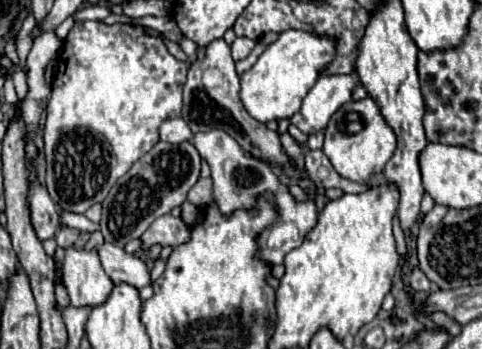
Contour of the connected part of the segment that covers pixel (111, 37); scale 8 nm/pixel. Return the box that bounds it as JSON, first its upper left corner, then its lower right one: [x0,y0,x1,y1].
[44,22,188,214]

